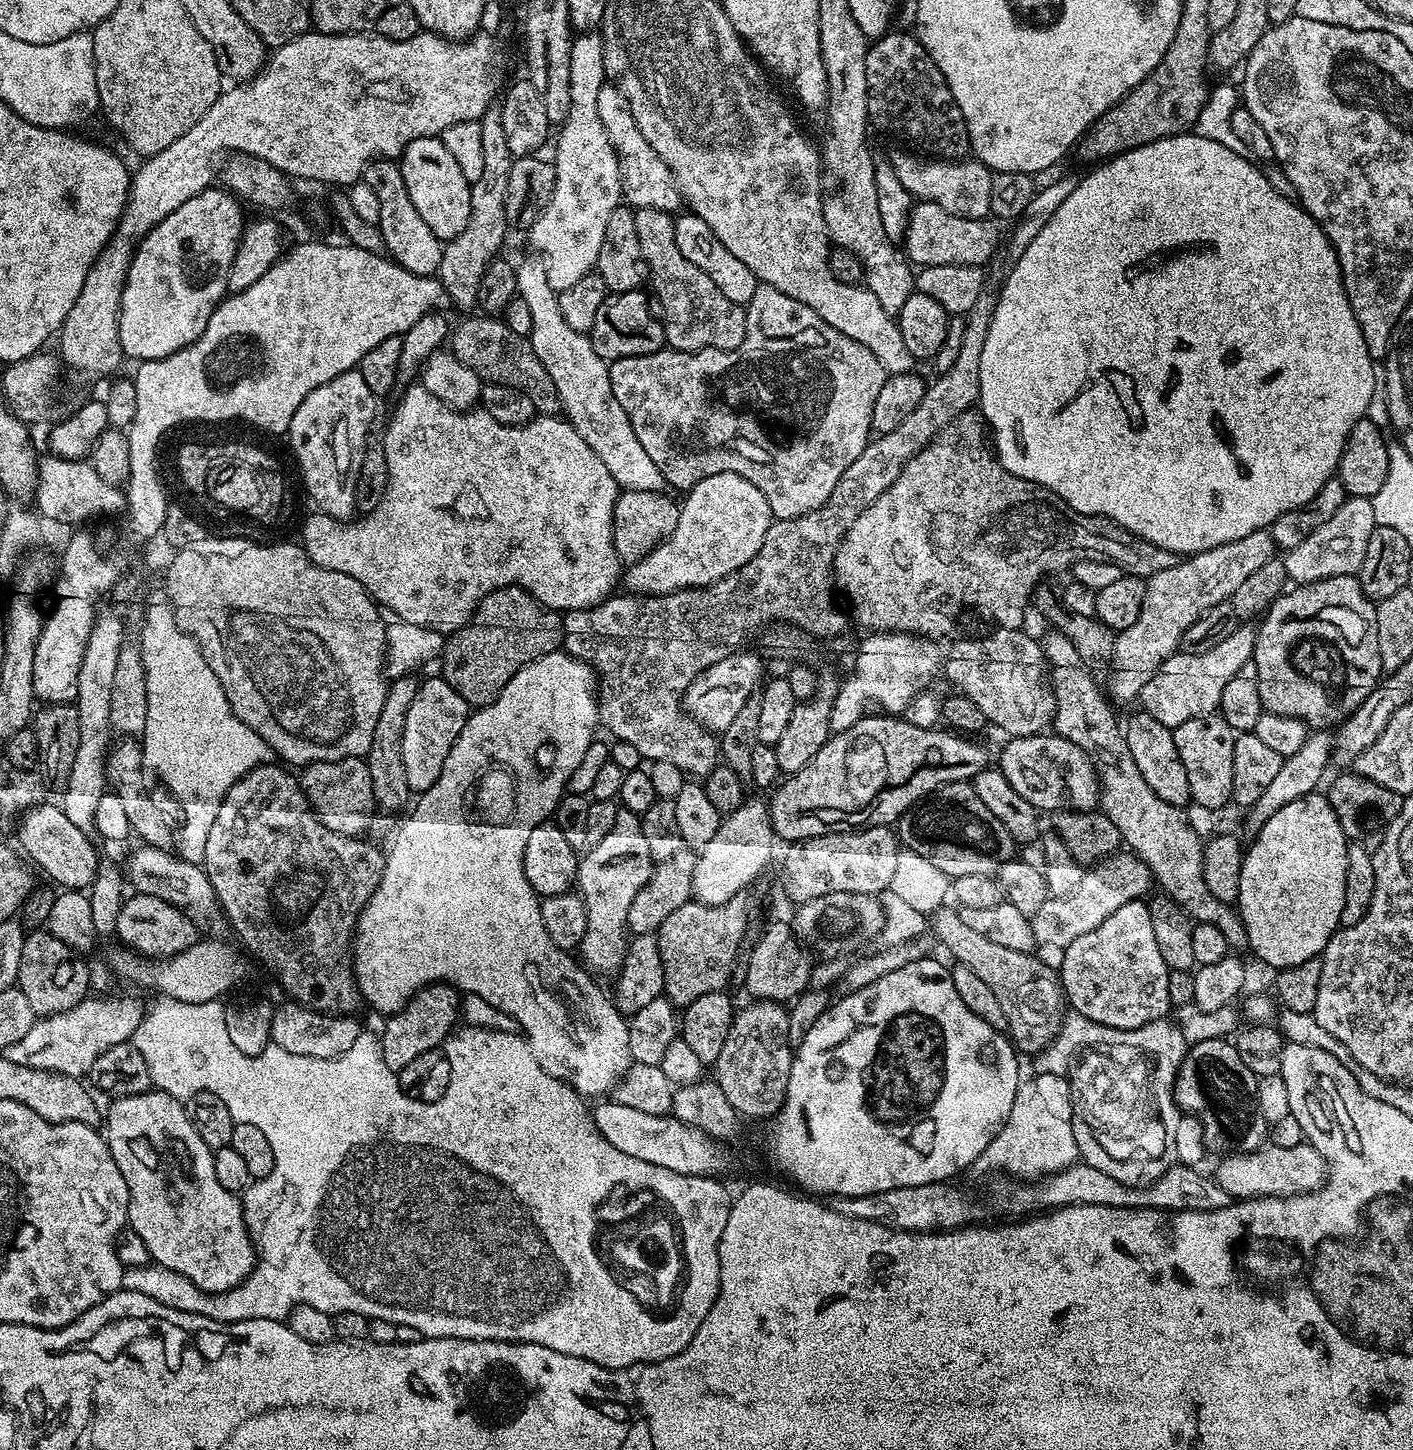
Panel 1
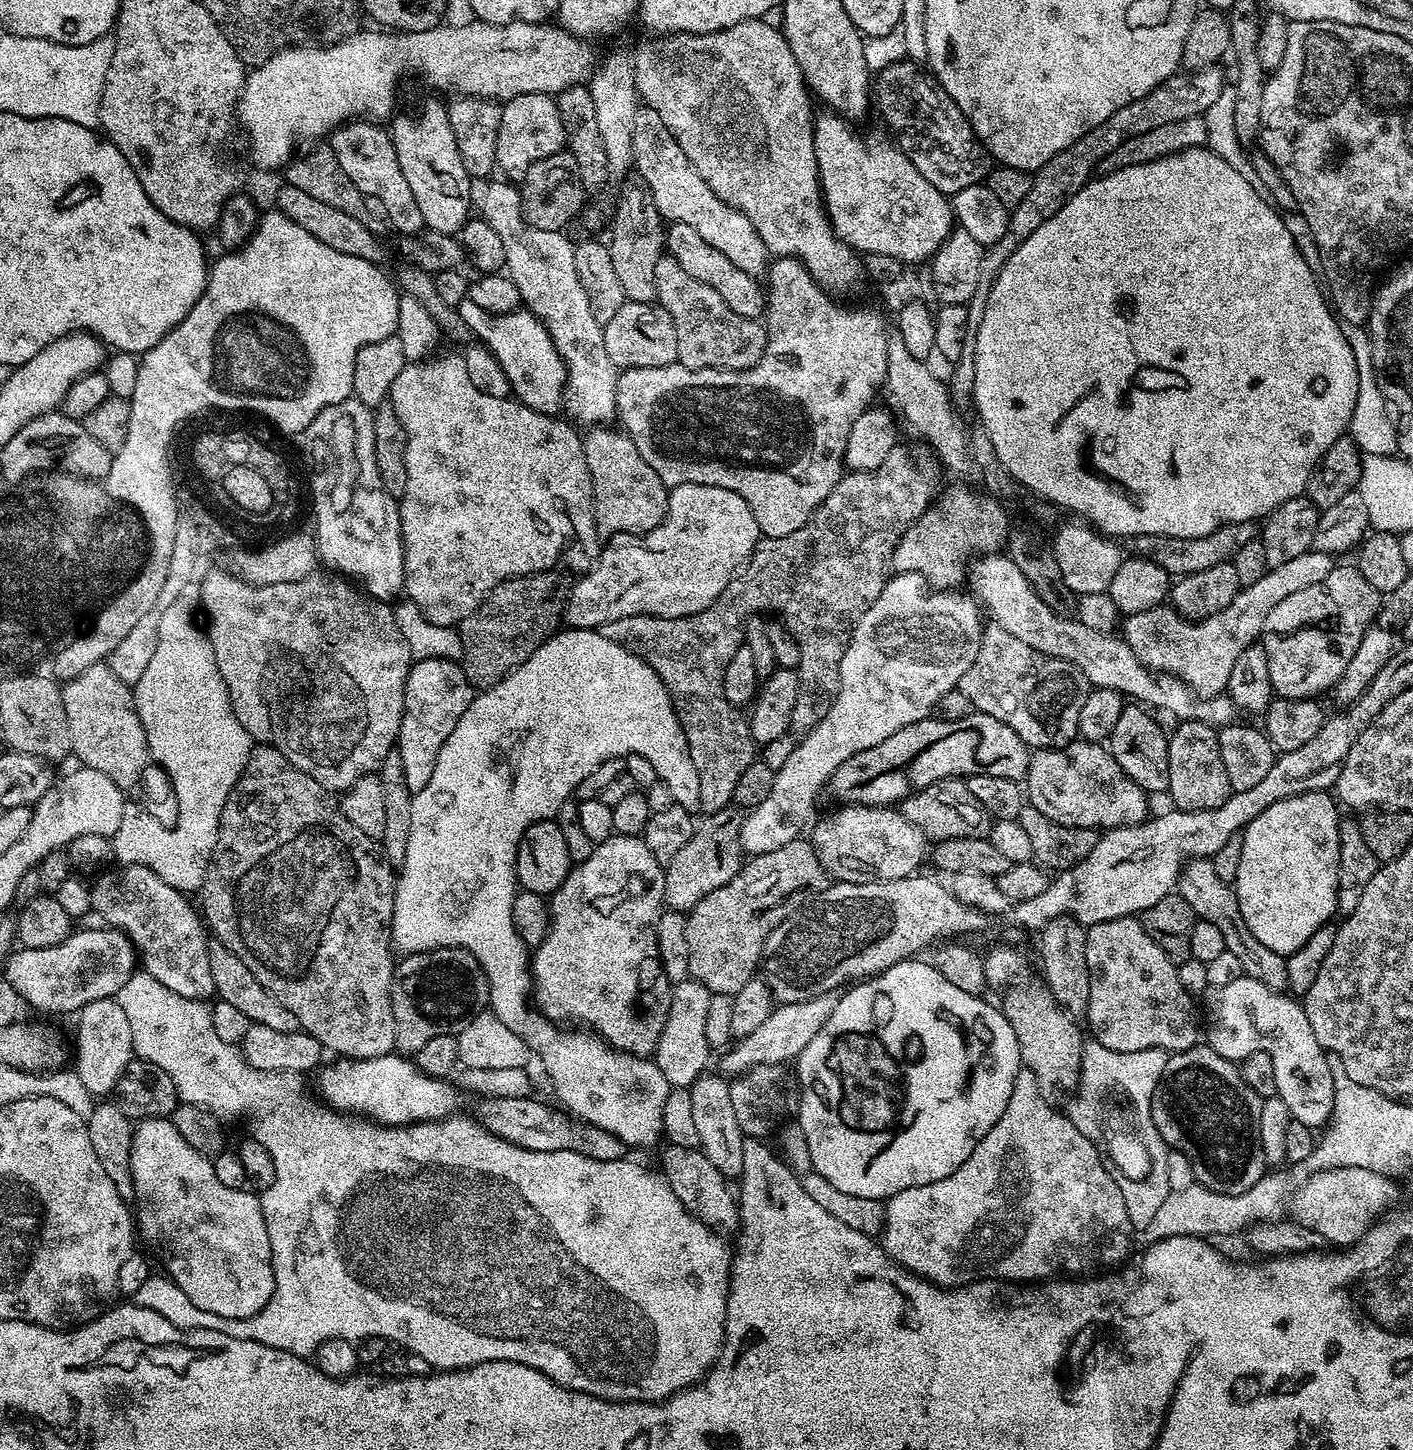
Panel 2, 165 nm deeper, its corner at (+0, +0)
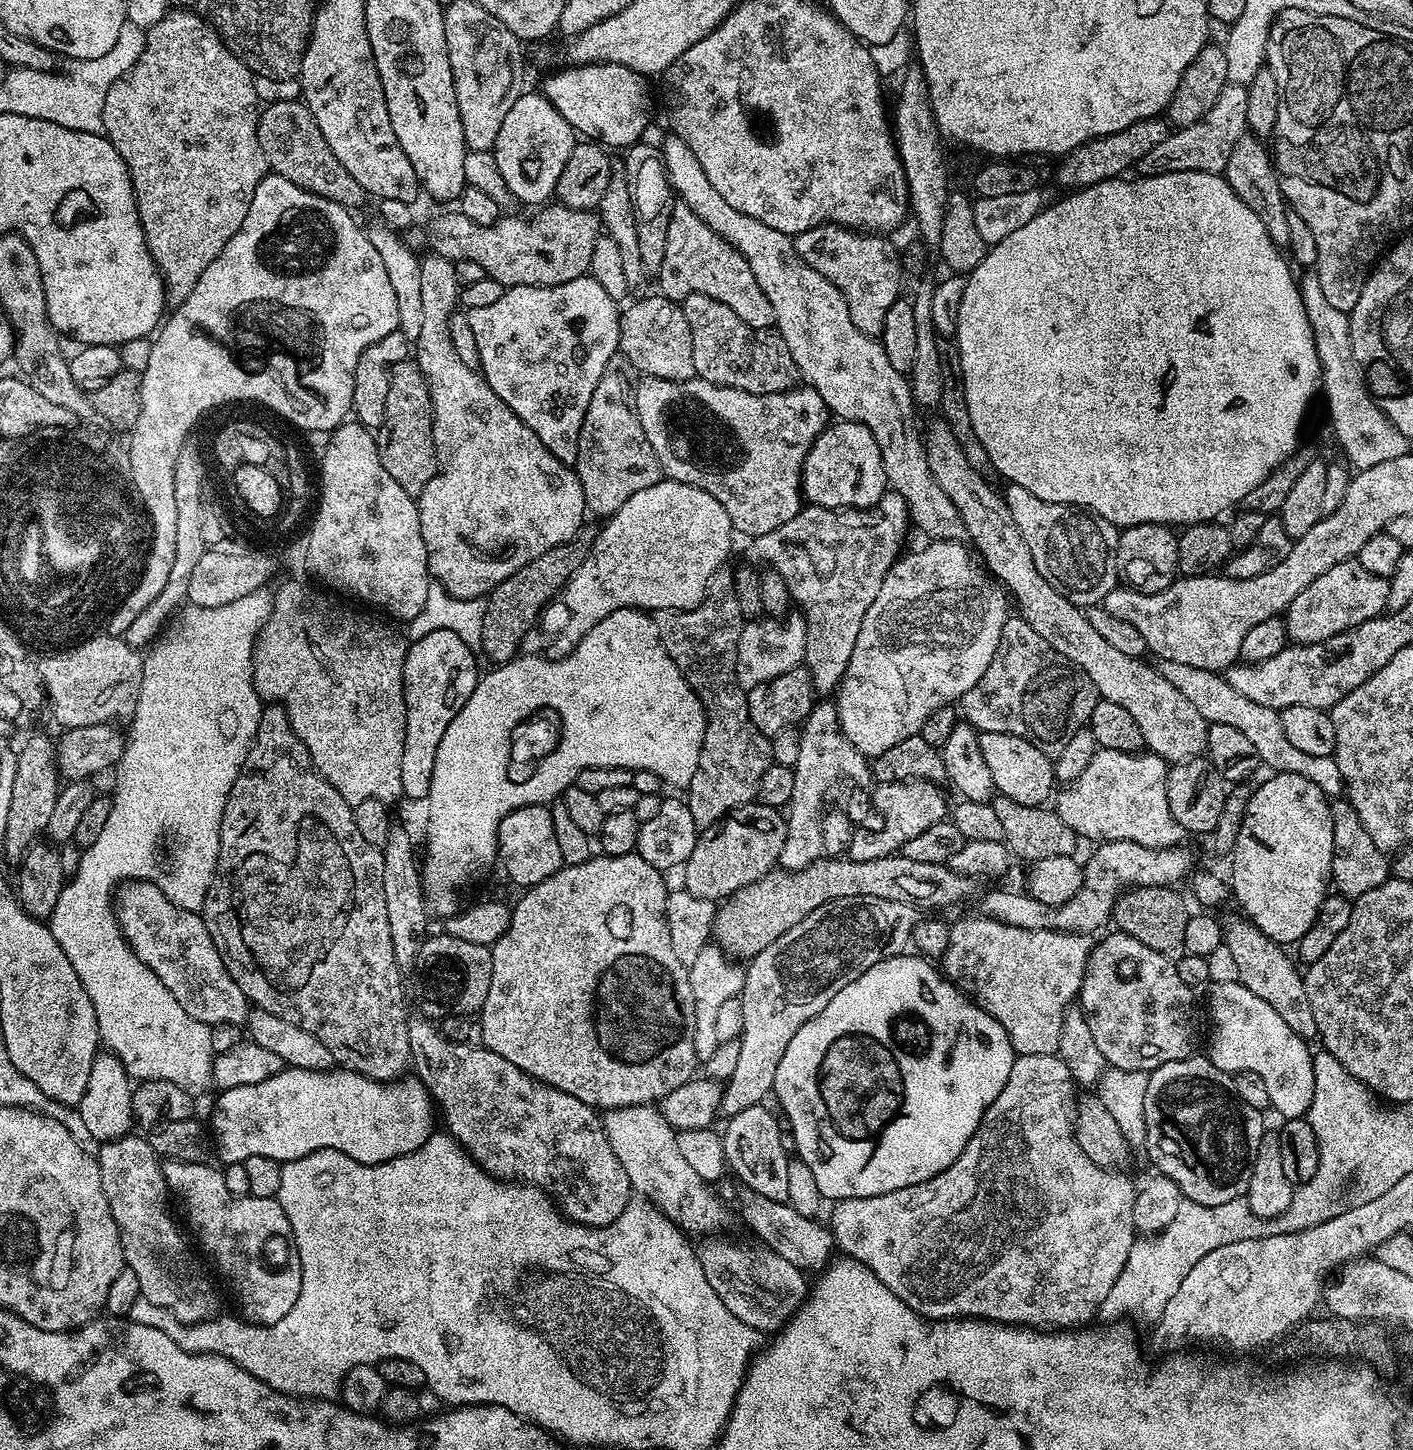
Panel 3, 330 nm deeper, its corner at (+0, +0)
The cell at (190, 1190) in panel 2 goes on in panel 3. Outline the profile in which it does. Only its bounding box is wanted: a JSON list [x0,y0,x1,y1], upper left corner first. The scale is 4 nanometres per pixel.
[162,1159,302,1324]

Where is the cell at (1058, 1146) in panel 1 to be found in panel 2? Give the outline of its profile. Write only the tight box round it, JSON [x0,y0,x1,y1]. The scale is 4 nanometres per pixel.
[882,1071,1134,1288]

